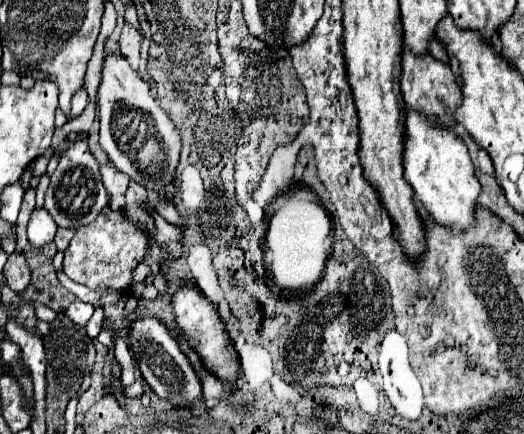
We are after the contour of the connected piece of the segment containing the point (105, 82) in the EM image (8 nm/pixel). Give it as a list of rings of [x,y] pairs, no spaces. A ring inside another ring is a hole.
[[[107,53],[103,59],[97,107],[101,119],[101,149],[109,155],[109,161],[139,185],[165,195],[165,187],[173,181],[179,163],[181,135],[167,113],[155,103],[149,85],[121,53]]]

